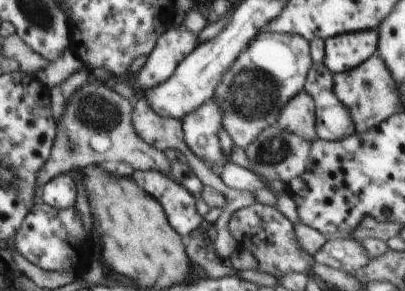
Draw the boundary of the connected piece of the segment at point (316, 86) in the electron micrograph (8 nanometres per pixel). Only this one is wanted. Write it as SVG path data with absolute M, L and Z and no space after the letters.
M313 62L305 79L304 91L312 96L315 103L315 130L320 140L338 141L356 133L351 111L336 97L333 90L333 75L323 63Z

